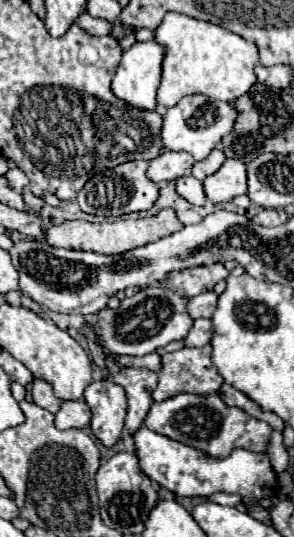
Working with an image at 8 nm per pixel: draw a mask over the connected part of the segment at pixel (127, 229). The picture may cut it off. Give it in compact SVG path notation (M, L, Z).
M167 208L167 210L161 210L157 216L137 218L137 220L119 220L119 222L103 222L103 224L91 224L91 222L81 222L81 220L63 222L47 230L47 242L55 248L89 250L89 252L99 252L99 254L123 254L127 250L133 250L149 242L155 242L159 238L165 238L181 228L183 224L179 222L175 210Z

